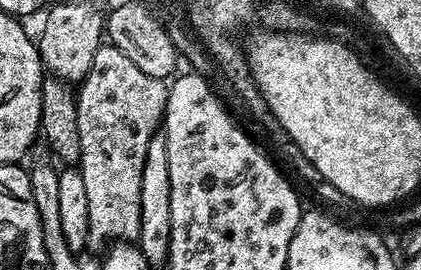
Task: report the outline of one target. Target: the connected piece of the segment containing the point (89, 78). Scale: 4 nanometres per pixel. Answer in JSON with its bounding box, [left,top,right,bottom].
[77,46,168,250]

